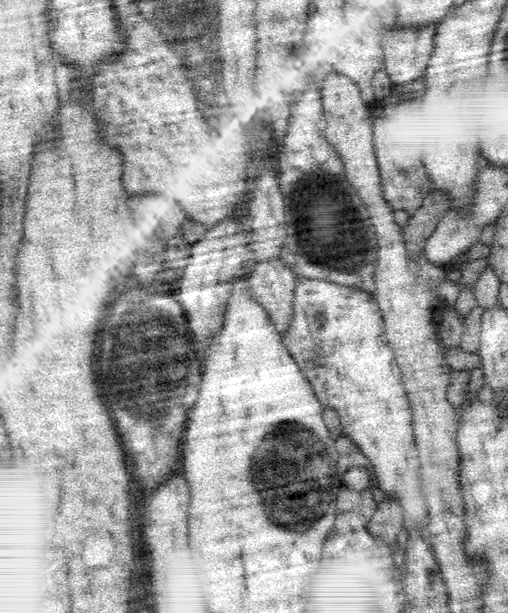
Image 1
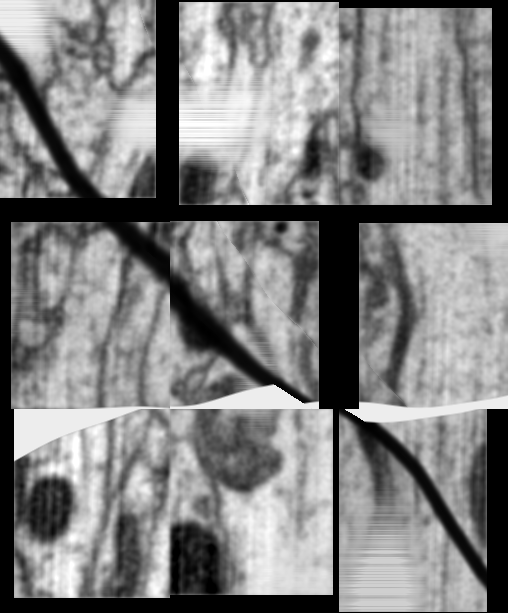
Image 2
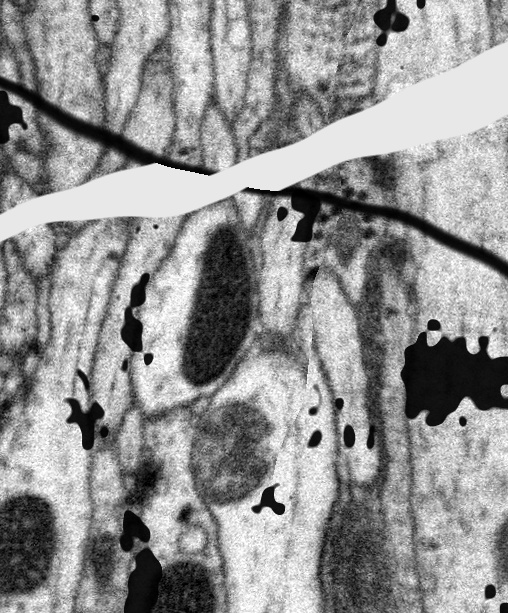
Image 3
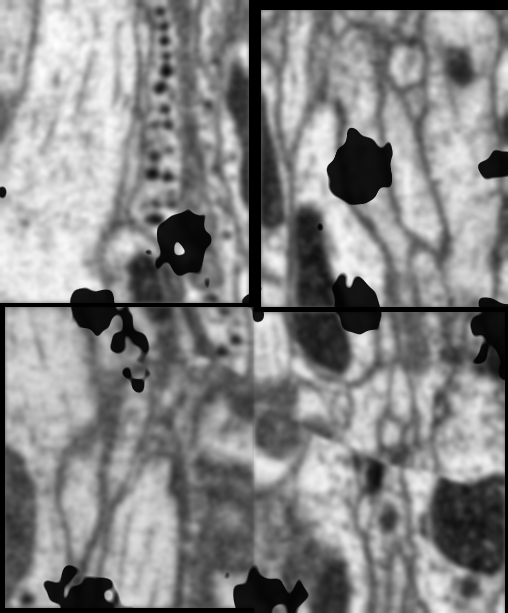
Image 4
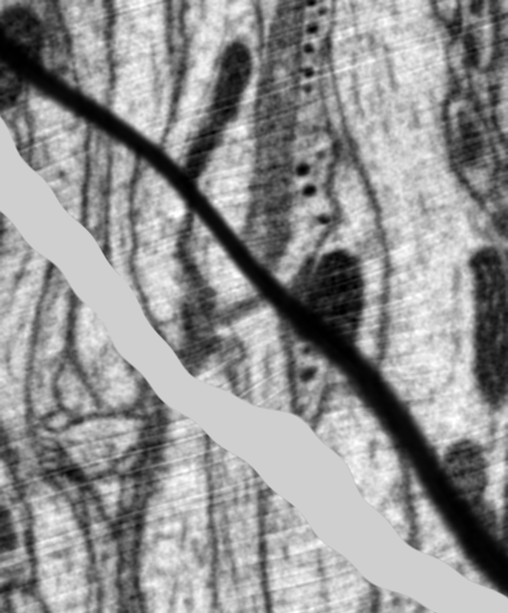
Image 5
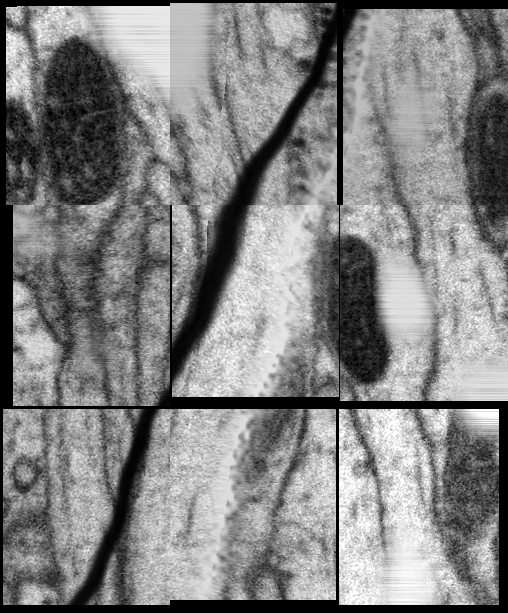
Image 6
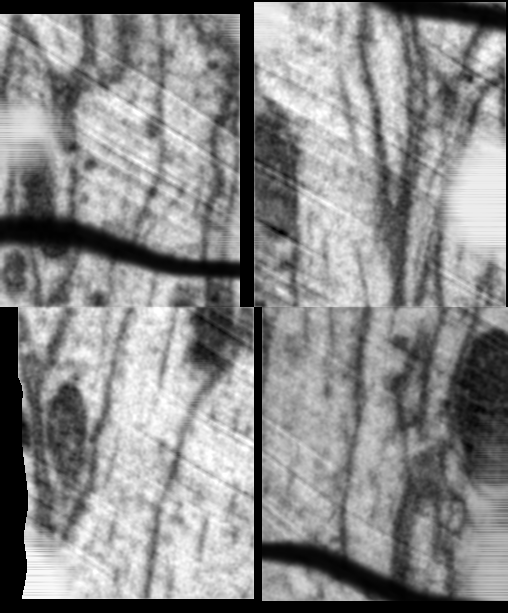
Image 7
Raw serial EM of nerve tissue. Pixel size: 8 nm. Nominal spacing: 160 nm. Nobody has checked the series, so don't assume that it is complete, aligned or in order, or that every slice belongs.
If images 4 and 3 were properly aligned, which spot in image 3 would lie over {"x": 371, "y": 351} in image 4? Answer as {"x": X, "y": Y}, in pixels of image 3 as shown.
{"x": 165, "y": 364}

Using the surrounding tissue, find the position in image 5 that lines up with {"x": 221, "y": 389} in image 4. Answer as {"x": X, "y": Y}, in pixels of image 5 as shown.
{"x": 293, "y": 370}

